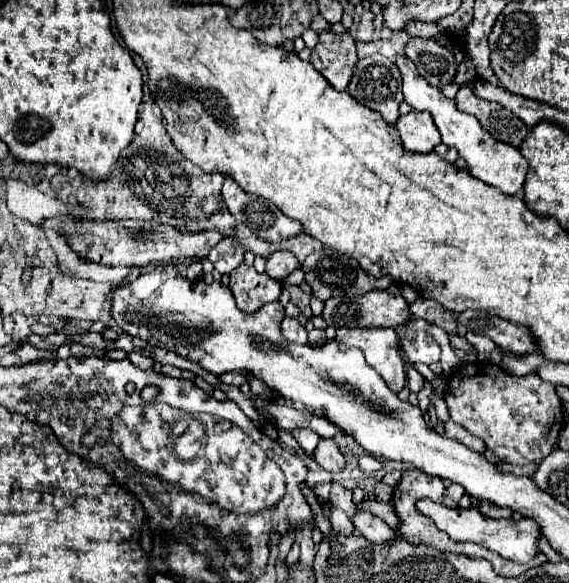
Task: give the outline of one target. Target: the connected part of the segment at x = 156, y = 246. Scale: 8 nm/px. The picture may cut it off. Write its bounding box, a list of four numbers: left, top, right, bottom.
[41,216,223,266]

